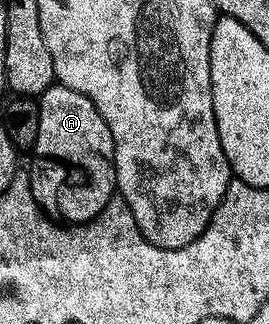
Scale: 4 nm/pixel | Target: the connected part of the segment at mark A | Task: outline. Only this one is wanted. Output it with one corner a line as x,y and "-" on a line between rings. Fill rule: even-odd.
49,88
40,96
39,103
41,113
35,155
41,159
41,164
31,171
37,202
50,217
66,225
89,224
117,192
115,142
111,130
97,107
70,88

